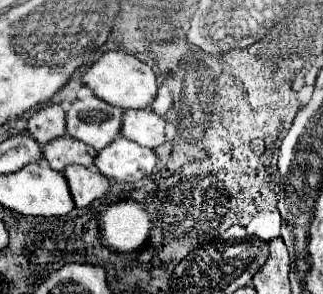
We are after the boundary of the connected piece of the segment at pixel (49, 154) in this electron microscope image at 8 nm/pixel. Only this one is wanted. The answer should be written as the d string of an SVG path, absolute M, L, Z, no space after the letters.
M71 135L59 137L43 147L43 155L49 161L51 169L63 171L67 165L83 165L83 167L93 167L97 151L79 139L73 139Z

